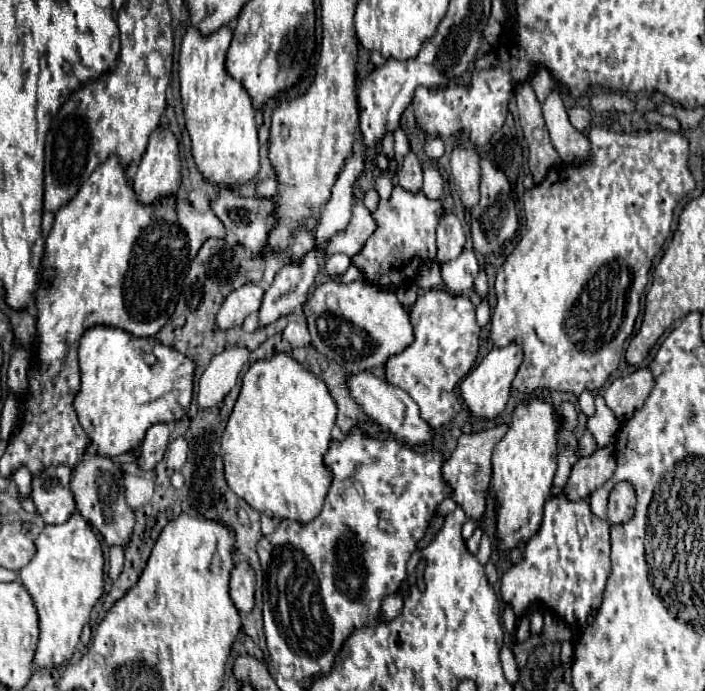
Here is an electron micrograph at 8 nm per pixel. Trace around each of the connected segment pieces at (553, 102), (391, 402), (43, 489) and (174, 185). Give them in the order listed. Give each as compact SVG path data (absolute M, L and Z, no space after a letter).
M553 91L545 99L543 117L551 135L551 143L565 163L579 163L591 159L589 139L571 125L567 109L563 107L563 101L557 91Z
M361 371L361 373L353 373L349 375L349 379L345 381L351 397L355 399L355 403L379 425L383 425L385 429L389 429L397 439L403 439L409 445L423 445L429 443L433 439L433 433L429 429L427 423L423 423L423 419L419 417L419 407L417 403L399 387L387 383L385 379L375 377L369 371Z
M57 465L33 479L33 501L45 523L65 523L77 511L71 493L71 473L67 465Z
M157 127L151 137L149 145L143 153L143 159L139 163L139 169L133 179L133 191L137 197L137 203L141 205L153 205L161 197L171 197L177 193L181 185L181 163L179 163L179 151L177 151L177 139L175 135L165 127Z

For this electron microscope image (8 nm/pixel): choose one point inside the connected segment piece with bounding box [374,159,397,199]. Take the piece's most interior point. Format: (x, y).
(383, 185)

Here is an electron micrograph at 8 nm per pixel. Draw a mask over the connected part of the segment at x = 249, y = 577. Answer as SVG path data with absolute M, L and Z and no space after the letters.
M241 561L231 571L231 583L229 593L233 599L233 605L239 613L247 613L254 607L255 573L247 561Z

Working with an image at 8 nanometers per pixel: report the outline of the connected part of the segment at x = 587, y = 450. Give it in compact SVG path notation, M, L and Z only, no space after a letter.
M585 429L583 431L583 437L579 439L579 455L581 457L583 455L591 455L591 451L595 451L595 447L597 447L597 443L595 443L593 435L589 433L589 429Z

